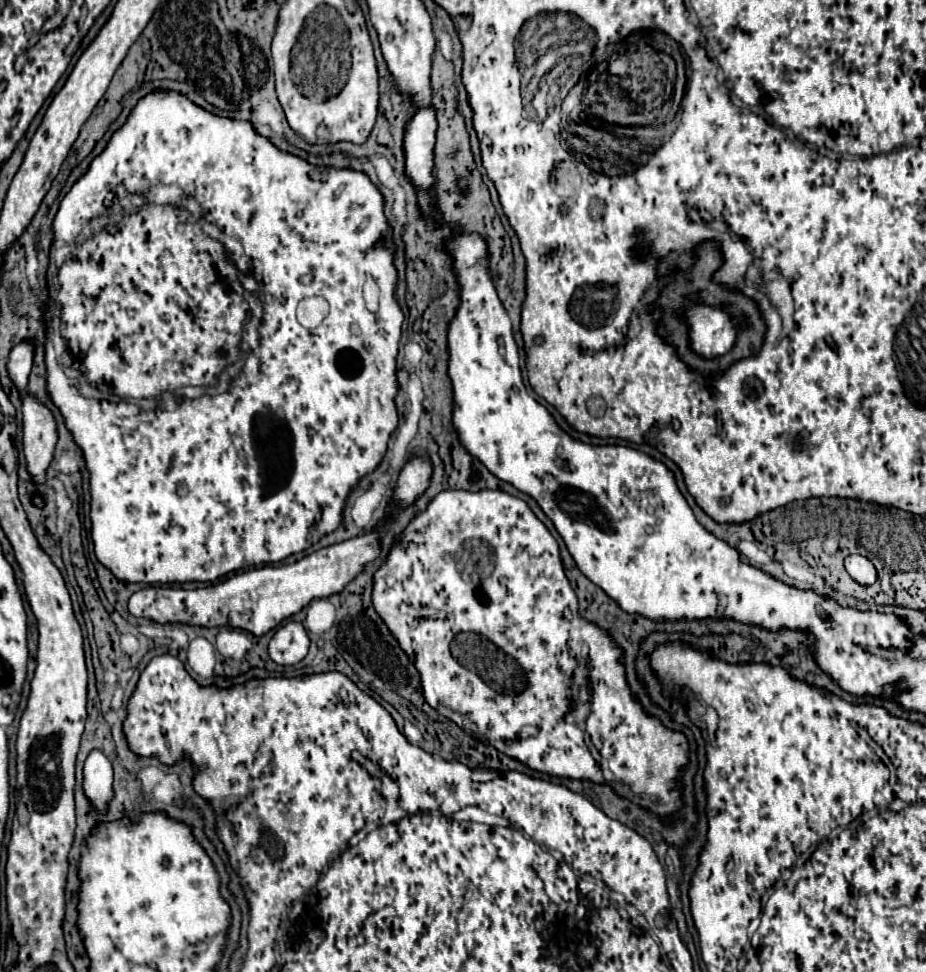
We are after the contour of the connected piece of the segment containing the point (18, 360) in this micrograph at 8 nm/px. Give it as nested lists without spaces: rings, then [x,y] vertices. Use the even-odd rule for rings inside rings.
[[[21,342],[11,348],[7,356],[7,372],[13,384],[17,386],[21,398],[25,398],[27,394],[27,380],[29,380],[31,364],[33,364],[33,346],[29,342]]]

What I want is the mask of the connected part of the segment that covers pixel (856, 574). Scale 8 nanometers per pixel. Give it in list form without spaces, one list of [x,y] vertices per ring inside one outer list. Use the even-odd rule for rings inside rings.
[[[851,554],[845,558],[845,568],[849,576],[859,582],[861,586],[871,586],[877,582],[877,570],[873,562],[861,554]]]

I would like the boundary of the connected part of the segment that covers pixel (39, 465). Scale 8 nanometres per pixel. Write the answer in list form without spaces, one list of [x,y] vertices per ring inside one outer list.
[[[31,394],[23,400],[23,450],[27,460],[27,472],[35,484],[45,484],[47,468],[53,460],[53,450],[57,444],[55,418],[39,404]]]

